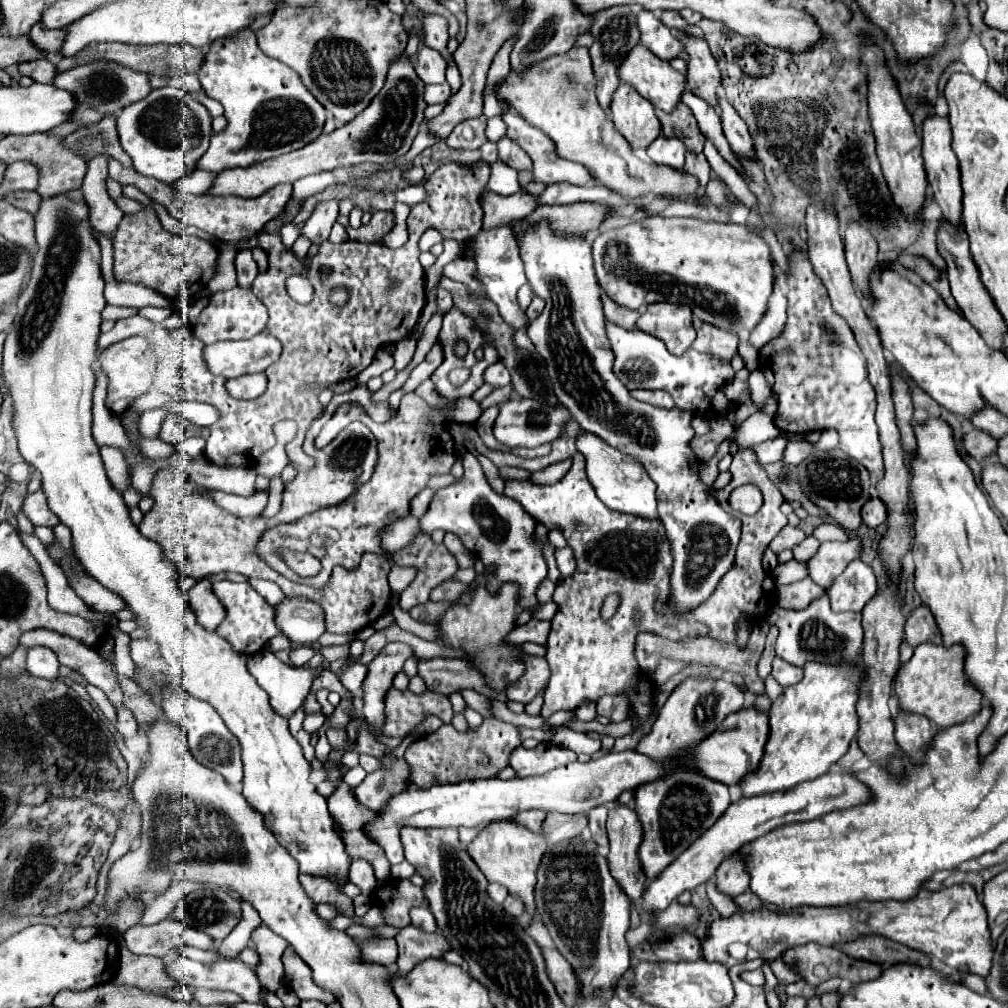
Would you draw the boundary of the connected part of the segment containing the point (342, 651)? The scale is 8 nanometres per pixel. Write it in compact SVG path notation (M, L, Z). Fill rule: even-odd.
M349 645L322 647L320 652L323 654L326 662L331 663L337 659L349 656Z

